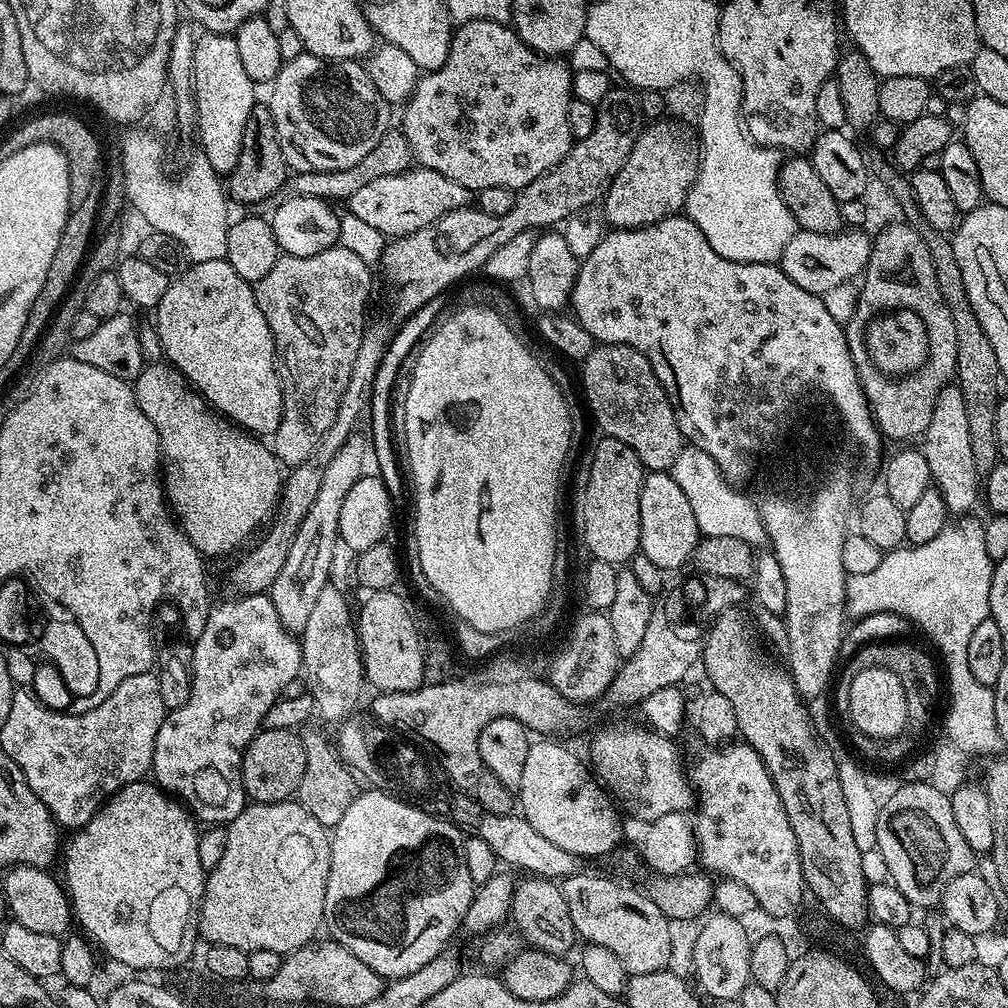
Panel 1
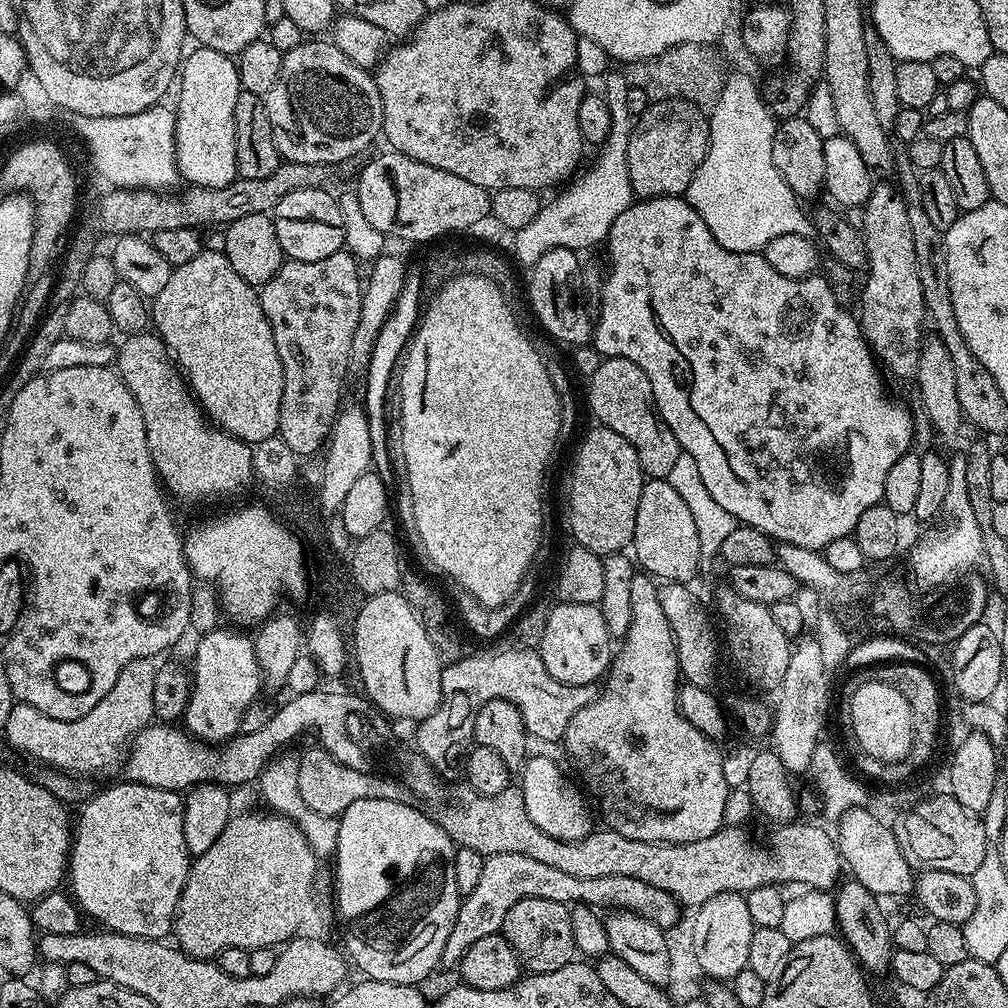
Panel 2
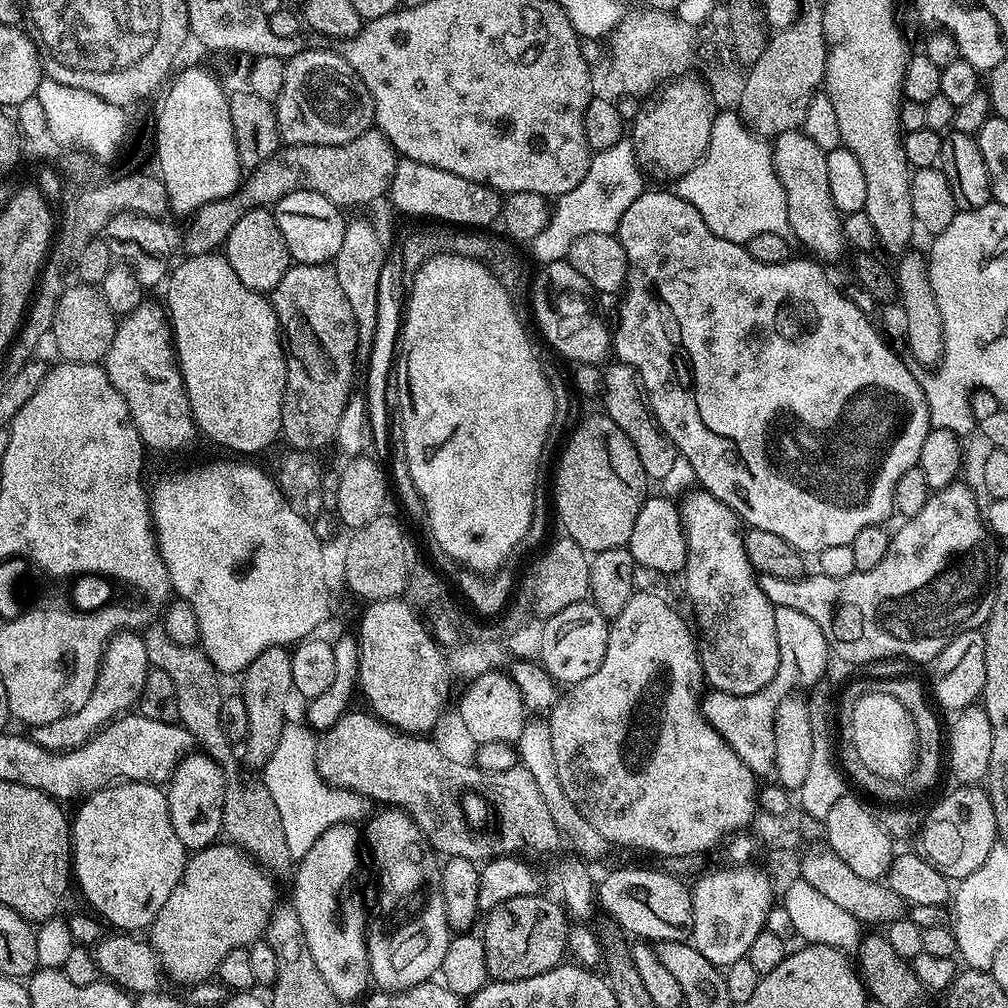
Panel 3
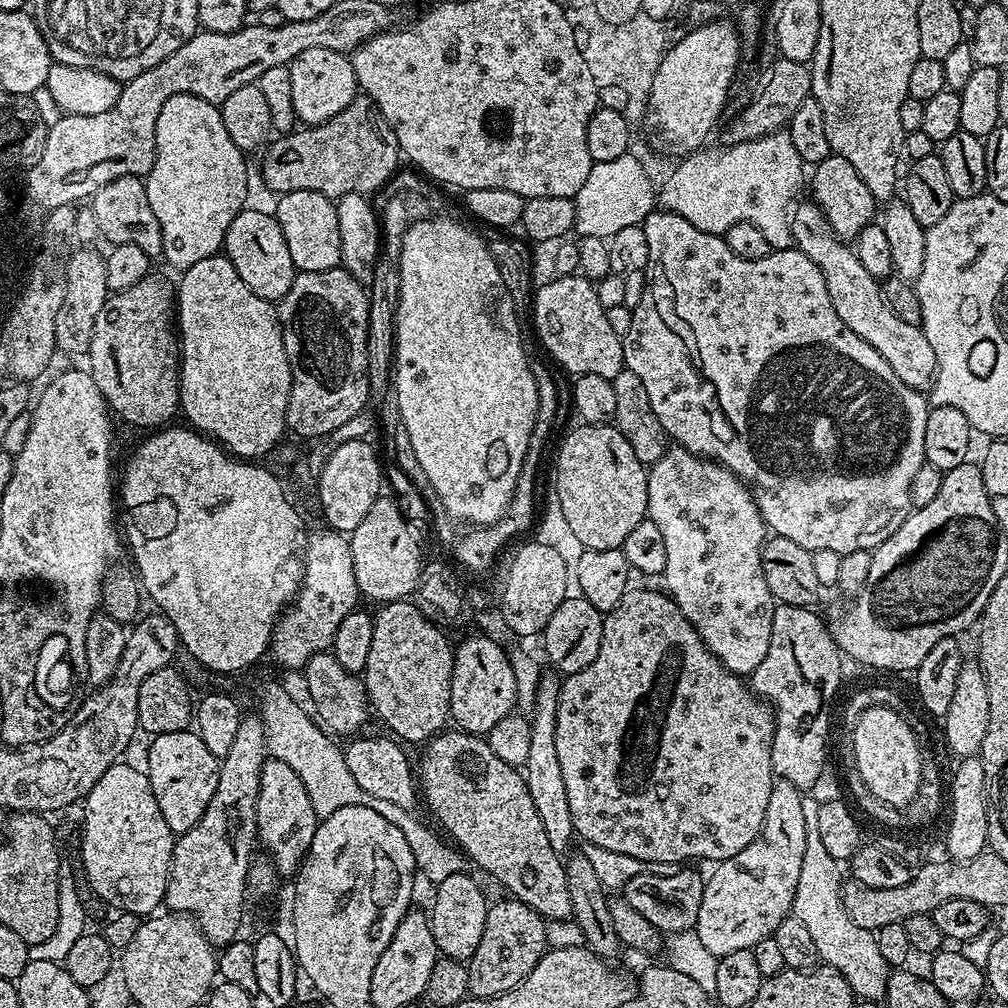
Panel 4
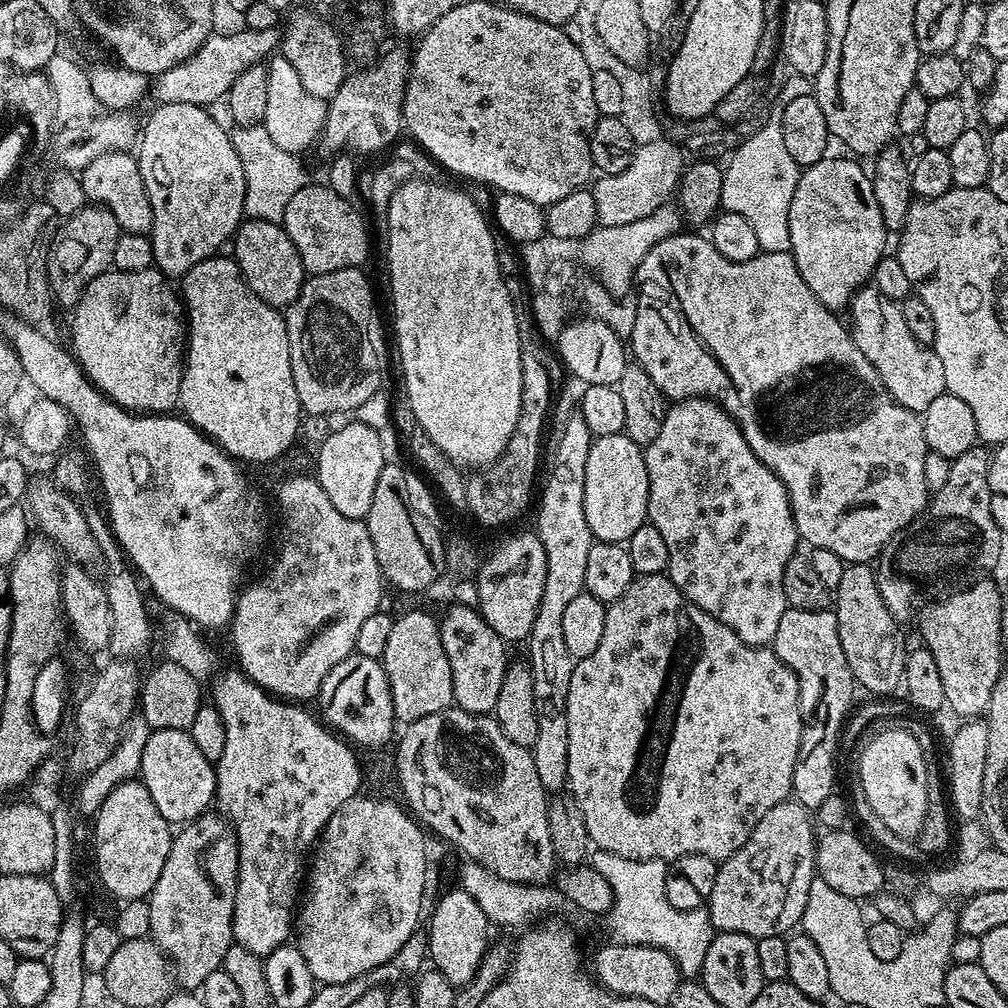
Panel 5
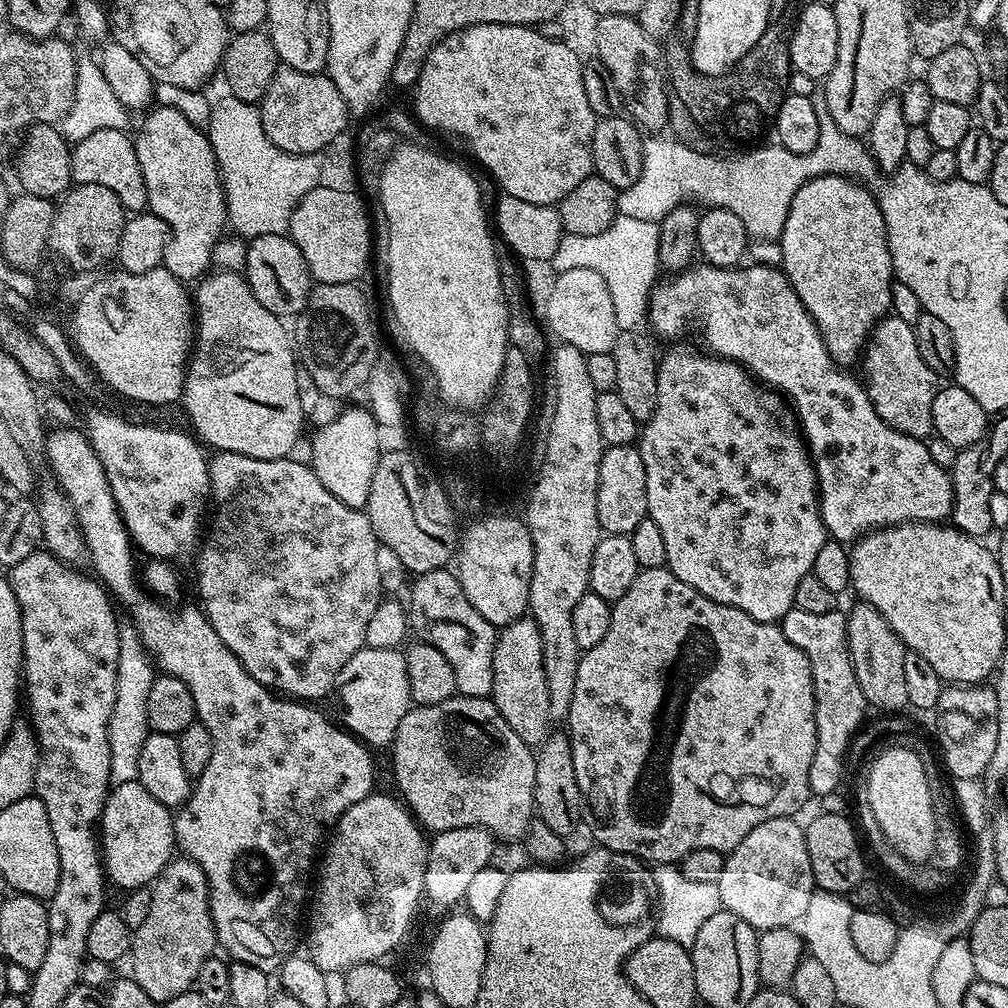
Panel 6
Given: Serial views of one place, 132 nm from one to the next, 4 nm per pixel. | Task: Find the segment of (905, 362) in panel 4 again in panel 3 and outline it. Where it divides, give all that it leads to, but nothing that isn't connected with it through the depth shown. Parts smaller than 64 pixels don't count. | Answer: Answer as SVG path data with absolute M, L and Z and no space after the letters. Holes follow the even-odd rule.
M802 130L782 133L771 141L772 165L778 174L778 182L782 182L782 190L786 194L786 214L790 218L790 230L795 243L805 248L817 261L836 260L846 251L844 238L844 221L842 213L836 208L831 197L829 175L827 173L827 152L820 149Z

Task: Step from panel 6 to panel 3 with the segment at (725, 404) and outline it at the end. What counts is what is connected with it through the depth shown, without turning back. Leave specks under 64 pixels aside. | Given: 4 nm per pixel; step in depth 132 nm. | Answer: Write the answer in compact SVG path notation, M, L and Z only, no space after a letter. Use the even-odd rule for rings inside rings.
M688 490L679 501L680 525L684 528L684 542L688 547L682 579L696 615L698 651L705 681L713 684L717 693L726 696L749 696L762 690L778 670L778 634L774 634L776 609L762 594L758 574L746 558L742 521L736 511L703 490Z

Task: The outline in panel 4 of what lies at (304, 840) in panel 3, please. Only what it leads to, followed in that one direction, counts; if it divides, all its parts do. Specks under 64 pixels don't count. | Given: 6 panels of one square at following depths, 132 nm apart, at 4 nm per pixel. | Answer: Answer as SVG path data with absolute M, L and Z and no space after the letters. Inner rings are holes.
M276 682L264 685L260 690L260 709L258 715L263 722L263 734L266 738L269 757L278 760L299 776L299 780L306 786L307 793L310 794L312 809L315 810L317 817L323 818L334 814L335 810L340 810L344 806L365 805L372 810L377 810L386 822L391 822L402 830L402 834L409 843L410 852L414 855L417 871L424 876L430 884L437 884L450 878L450 874L463 871L464 856L453 845L448 846L442 839L438 838L424 824L422 824L409 809L397 806L394 802L383 801L374 798L355 781L354 774L350 773L349 766L346 764L345 756L341 745L337 745L334 739L312 716L309 714L286 692L285 688Z

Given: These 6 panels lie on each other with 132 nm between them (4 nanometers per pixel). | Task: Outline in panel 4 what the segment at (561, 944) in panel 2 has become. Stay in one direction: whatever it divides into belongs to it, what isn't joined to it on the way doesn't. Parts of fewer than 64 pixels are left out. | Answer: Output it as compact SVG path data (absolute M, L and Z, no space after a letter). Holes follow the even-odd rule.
M503 899L498 901L497 904L495 901L489 907L486 914L486 926L482 926L482 938L478 942L478 950L474 950L471 960L467 961L468 990L473 996L502 994L510 985L522 982L522 978L526 978L526 974L530 974L530 970L534 970L534 966L538 966L542 954L549 949L547 923L544 917L518 899Z

